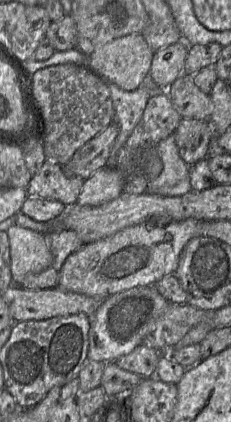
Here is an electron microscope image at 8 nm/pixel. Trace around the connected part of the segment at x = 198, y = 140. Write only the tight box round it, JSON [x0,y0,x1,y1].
[173,118,214,166]

